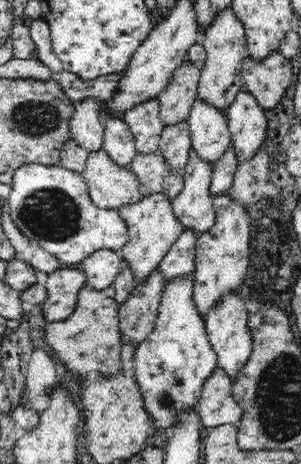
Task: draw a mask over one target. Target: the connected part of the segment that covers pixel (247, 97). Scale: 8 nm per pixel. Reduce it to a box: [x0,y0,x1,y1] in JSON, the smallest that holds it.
[225,88,268,163]

